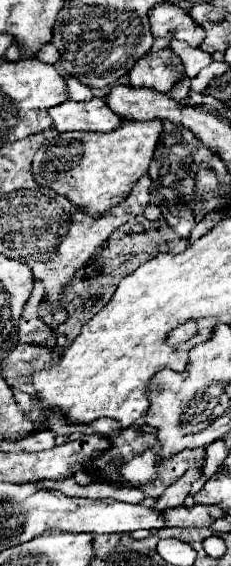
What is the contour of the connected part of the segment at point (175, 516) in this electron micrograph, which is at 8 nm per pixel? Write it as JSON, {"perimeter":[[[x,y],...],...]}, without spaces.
{"perimeter":[[[189,499],[181,507],[163,511],[163,521],[167,527],[209,527],[213,517],[209,515],[205,505]]]}

